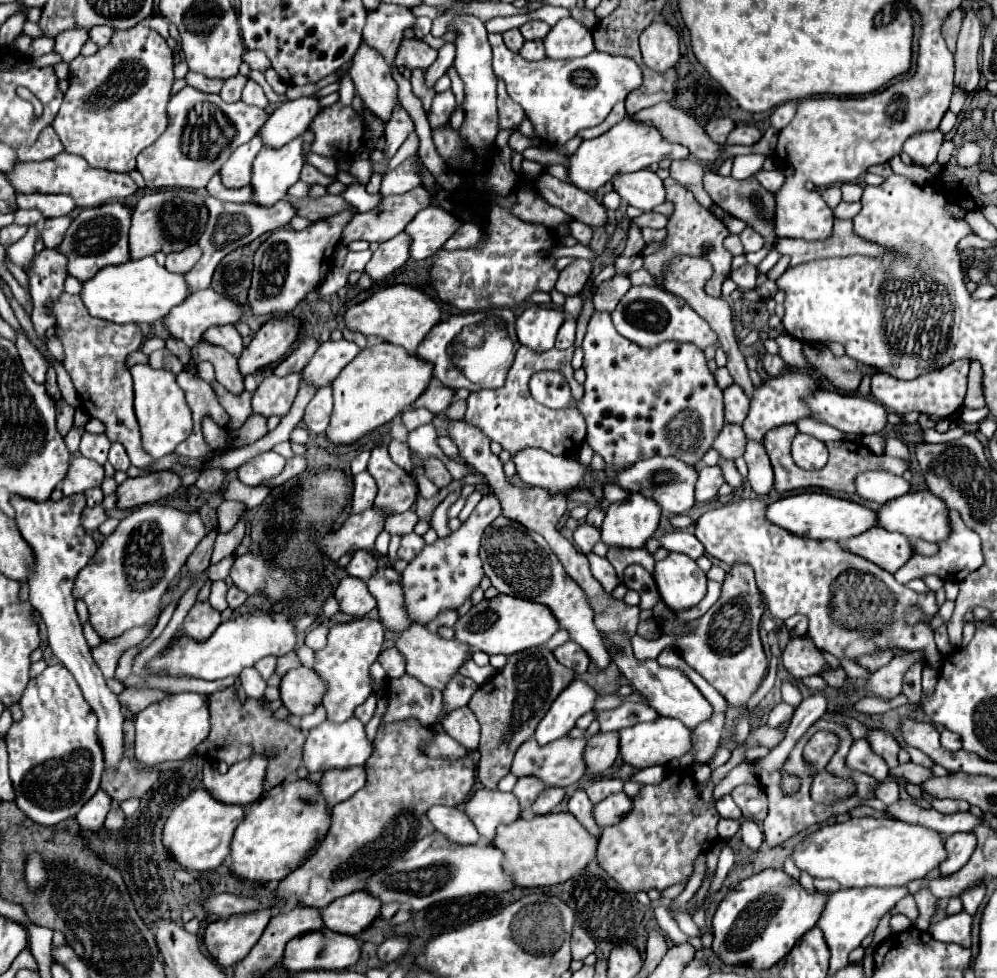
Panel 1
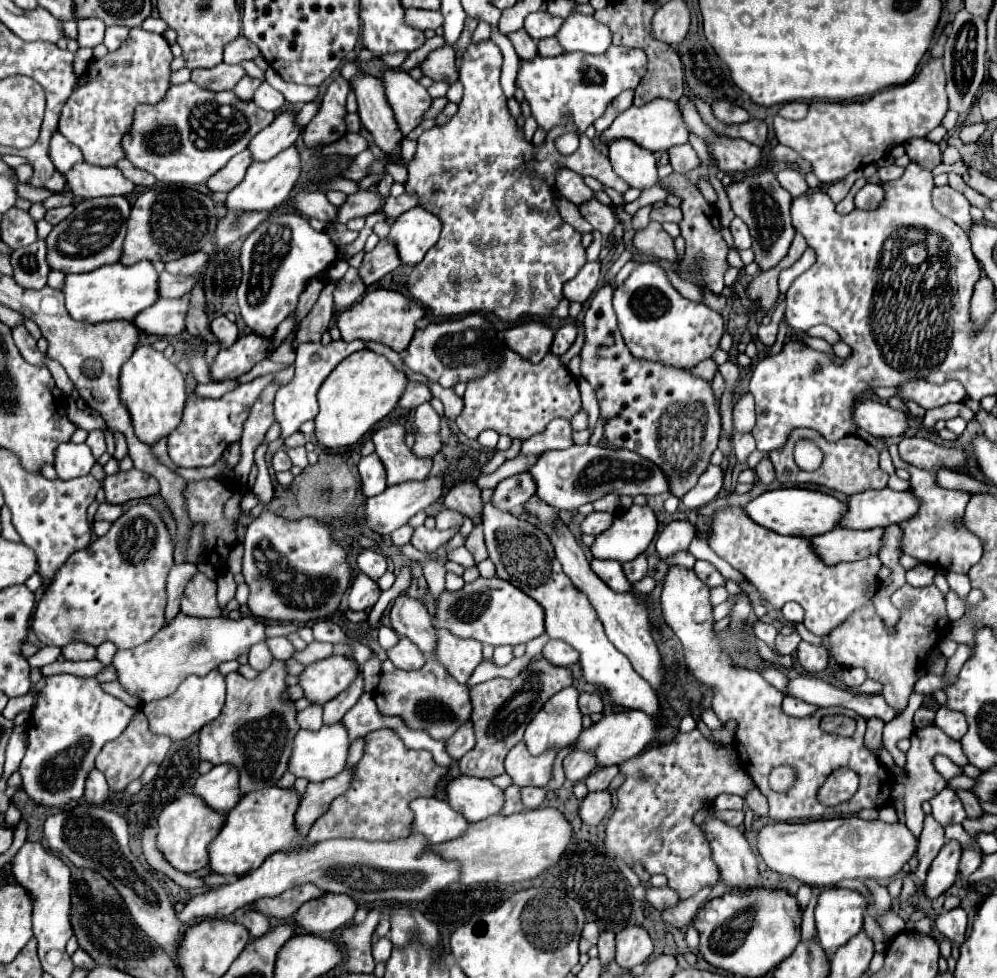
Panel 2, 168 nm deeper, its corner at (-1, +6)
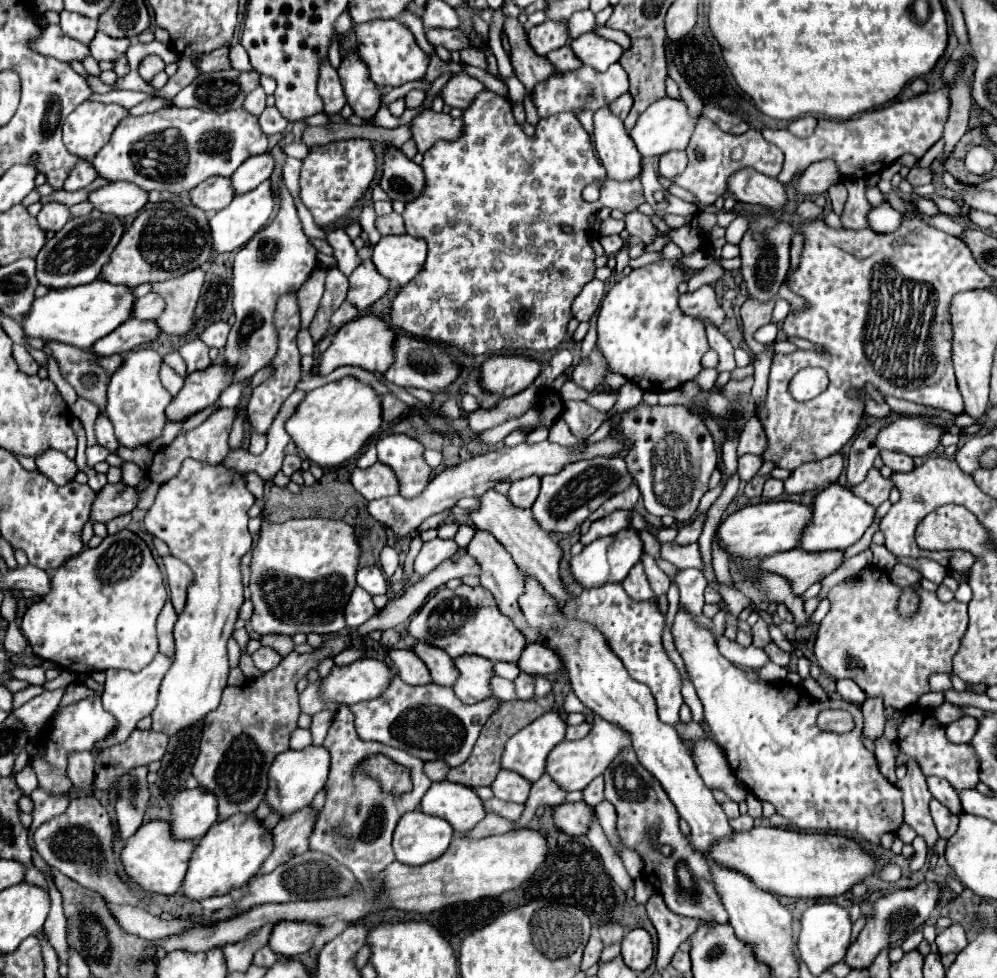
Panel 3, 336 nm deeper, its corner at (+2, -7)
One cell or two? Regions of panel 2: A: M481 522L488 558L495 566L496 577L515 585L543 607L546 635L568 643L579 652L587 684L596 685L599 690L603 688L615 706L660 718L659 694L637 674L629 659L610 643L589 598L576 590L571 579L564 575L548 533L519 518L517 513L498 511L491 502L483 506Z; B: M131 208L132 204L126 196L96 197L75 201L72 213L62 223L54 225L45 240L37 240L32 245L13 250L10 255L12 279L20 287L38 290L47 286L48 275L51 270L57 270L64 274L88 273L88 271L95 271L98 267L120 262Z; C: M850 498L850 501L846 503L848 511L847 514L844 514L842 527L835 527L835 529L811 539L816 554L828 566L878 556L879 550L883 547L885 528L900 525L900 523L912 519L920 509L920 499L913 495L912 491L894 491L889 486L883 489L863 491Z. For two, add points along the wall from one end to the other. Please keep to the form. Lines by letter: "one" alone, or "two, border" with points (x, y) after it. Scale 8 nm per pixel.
A: one
B: two, border (45, 240), (46, 263), (52, 269)
C: two, border (842, 527), (866, 529), (881, 526), (884, 528)

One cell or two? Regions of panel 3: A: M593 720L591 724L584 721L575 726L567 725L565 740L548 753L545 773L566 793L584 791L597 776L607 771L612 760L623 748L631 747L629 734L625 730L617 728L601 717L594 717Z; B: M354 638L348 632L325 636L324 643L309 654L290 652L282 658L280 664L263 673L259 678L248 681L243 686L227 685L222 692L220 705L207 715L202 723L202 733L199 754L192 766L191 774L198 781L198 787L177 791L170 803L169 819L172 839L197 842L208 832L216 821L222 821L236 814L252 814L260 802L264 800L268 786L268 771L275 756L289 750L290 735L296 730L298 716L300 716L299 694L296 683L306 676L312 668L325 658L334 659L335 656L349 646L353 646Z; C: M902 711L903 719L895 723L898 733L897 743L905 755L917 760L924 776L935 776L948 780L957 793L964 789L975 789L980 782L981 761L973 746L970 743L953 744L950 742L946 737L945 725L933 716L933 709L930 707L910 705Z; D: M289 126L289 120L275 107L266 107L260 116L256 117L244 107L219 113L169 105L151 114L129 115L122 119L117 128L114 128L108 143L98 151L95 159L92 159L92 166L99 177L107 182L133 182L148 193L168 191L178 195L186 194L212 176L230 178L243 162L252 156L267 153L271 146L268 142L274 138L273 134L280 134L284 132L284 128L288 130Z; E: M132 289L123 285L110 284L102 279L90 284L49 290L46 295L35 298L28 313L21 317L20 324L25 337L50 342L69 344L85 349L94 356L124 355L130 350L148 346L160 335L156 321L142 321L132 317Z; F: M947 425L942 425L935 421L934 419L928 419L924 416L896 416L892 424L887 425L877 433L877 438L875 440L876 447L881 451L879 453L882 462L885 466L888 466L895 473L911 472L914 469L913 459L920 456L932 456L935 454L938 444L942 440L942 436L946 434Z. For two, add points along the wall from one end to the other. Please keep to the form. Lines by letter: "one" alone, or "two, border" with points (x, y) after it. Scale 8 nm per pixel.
A: two, border (593, 723), (584, 737), (574, 740), (565, 739)
B: two, border (198, 787), (201, 786), (207, 789), (215, 797), (218, 820)
C: one
D: two, border (259, 117), (259, 127), (270, 139)
E: two, border (131, 317), (108, 334), (85, 349)
F: two, border (881, 451), (883, 449), (899, 451), (913, 458)

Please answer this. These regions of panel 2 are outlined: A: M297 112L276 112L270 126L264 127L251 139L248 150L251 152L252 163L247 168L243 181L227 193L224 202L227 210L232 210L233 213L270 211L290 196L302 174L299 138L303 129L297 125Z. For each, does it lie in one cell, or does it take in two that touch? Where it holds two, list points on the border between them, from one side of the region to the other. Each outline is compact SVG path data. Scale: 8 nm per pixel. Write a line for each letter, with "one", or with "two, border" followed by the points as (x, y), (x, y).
A: two, border (298, 143), (291, 144), (265, 161), (252, 162)

